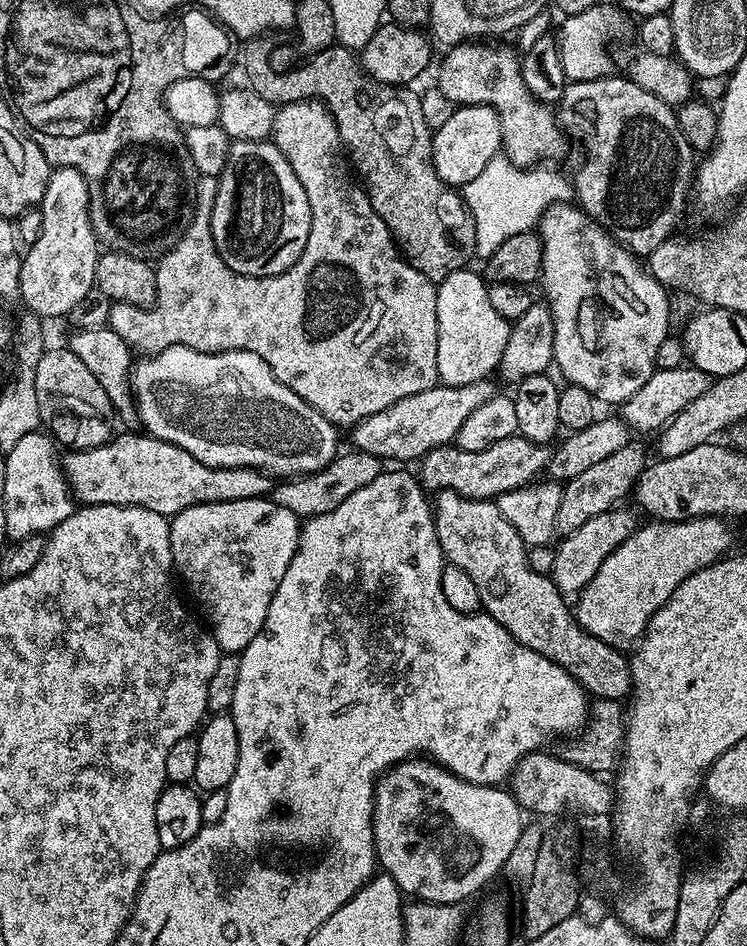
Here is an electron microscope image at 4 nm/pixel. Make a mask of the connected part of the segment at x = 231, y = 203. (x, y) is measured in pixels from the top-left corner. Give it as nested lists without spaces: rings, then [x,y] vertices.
[[[232,140],[228,145],[228,161],[214,184],[210,230],[216,253],[243,276],[273,276],[282,274],[306,250],[306,238],[310,238],[310,202],[298,174],[290,166],[285,149],[268,140]]]

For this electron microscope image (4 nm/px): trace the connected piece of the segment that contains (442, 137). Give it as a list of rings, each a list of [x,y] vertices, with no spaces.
[[[465,104],[450,114],[446,126],[432,133],[432,161],[438,178],[449,186],[463,186],[474,182],[482,170],[493,160],[502,148],[502,126],[495,108],[485,104]]]

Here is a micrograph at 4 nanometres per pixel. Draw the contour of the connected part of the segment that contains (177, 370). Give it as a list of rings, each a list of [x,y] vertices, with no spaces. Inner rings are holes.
[[[175,344],[161,352],[153,352],[135,361],[132,369],[132,394],[136,398],[136,414],[139,423],[144,423],[145,433],[157,436],[160,440],[170,442],[198,458],[198,462],[206,462],[211,468],[259,468],[260,471],[271,474],[276,478],[295,478],[306,476],[309,472],[320,472],[330,461],[335,460],[338,455],[336,449],[337,425],[332,424],[314,406],[310,406],[290,386],[278,382],[274,370],[258,354],[246,350],[234,350],[233,352],[203,352],[194,350],[190,346]]]

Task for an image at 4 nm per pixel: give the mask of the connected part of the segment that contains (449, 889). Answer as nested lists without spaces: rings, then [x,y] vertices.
[[[427,758],[403,760],[401,764],[392,765],[376,782],[376,798],[372,801],[372,833],[376,843],[376,859],[386,875],[394,878],[394,882],[405,897],[425,900],[426,902],[438,902],[439,904],[463,905],[464,900],[470,899],[475,892],[482,891],[496,875],[499,877],[503,873],[506,858],[510,858],[514,846],[518,846],[518,834],[522,834],[524,829],[526,816],[523,815],[525,816],[525,813],[518,801],[512,797],[511,791],[505,790],[503,787],[466,782],[449,772],[448,769],[443,768],[442,765],[437,764],[435,760]]]

